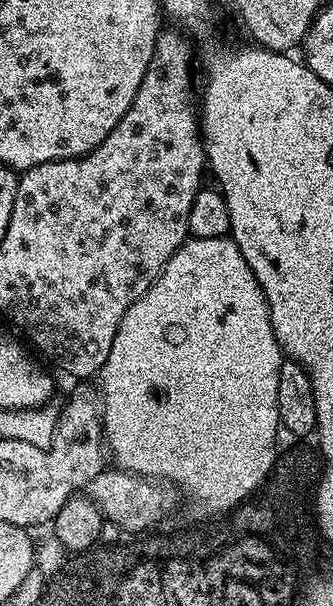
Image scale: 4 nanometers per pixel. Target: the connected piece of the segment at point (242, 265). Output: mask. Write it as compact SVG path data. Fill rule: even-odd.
M227 235L216 239L190 237L168 259L168 263L158 273L157 279L150 284L148 291L124 311L118 324L116 339L112 339L112 351L104 359L100 370L100 400L102 402L102 432L109 456L113 464L128 473L137 473L151 479L161 479L169 483L183 498L188 500L189 508L200 516L220 516L229 514L249 493L254 493L262 485L266 476L270 477L275 468L276 450L274 444L280 434L278 408L276 407L276 383L280 383L280 367L284 360L282 348L278 346L272 331L268 303L264 291L234 238Z

